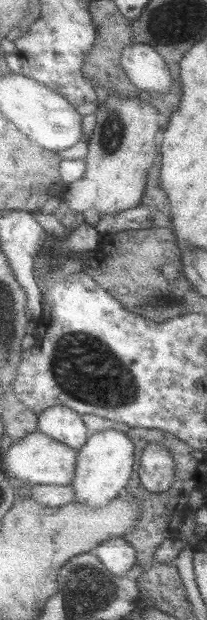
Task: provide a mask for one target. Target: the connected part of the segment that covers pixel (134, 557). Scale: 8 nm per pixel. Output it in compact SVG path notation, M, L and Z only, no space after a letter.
M112 537L104 541L96 554L104 561L104 564L118 576L128 575L134 566L140 563L138 549L124 537Z

